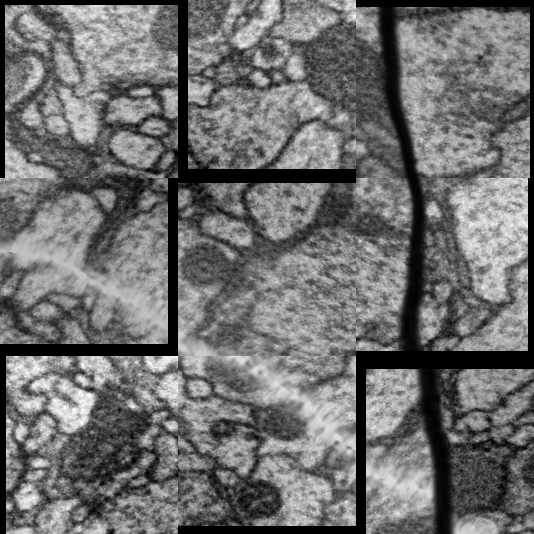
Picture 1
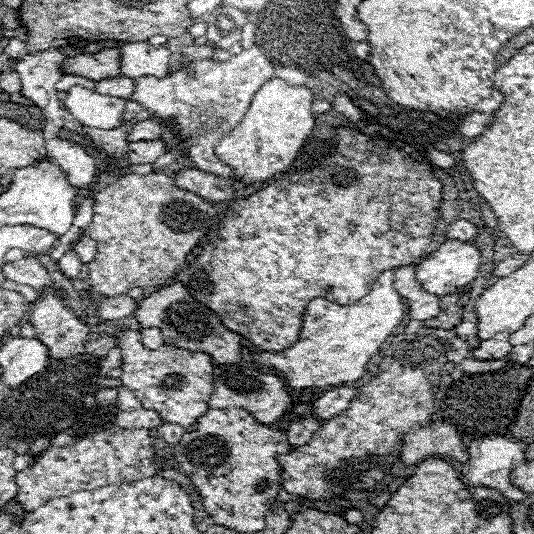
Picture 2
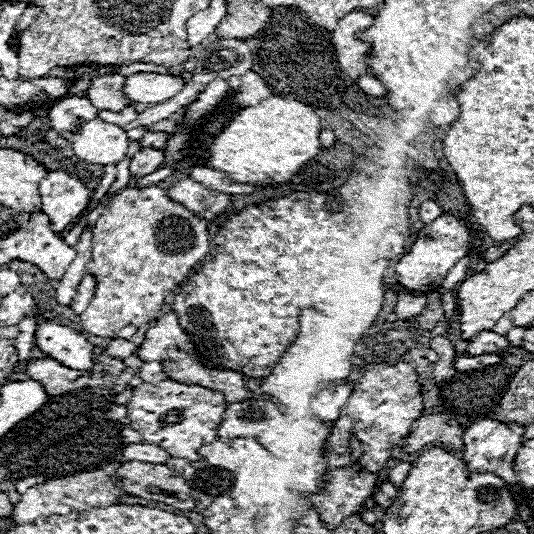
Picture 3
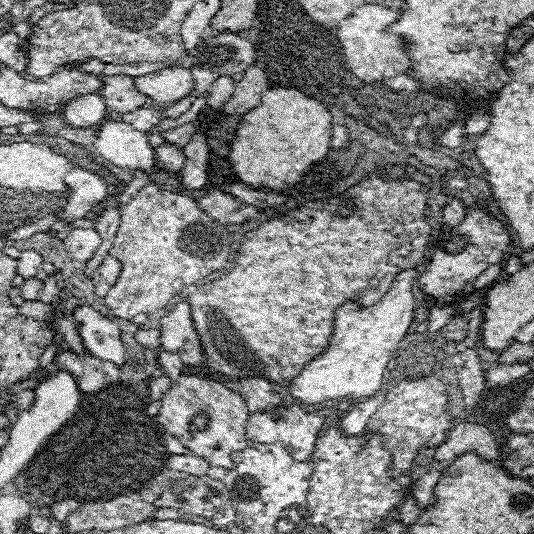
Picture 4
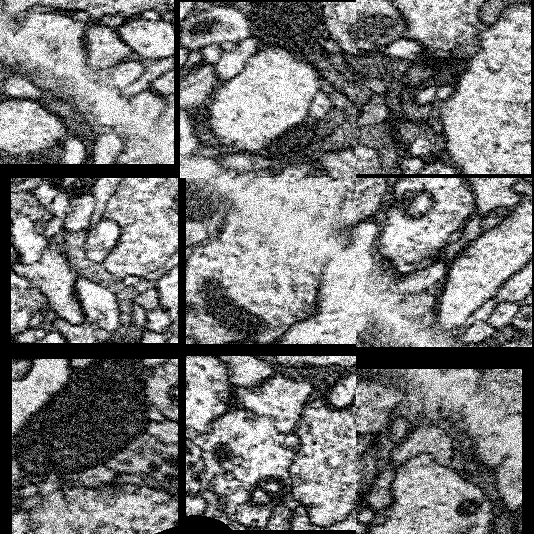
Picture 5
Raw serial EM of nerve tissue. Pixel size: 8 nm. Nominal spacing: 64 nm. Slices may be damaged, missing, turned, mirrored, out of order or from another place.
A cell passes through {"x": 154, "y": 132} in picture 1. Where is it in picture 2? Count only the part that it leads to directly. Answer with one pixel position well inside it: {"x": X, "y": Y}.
{"x": 121, "y": 88}

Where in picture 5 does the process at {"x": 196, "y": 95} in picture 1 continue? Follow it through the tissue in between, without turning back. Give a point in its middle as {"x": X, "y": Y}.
{"x": 153, "y": 39}

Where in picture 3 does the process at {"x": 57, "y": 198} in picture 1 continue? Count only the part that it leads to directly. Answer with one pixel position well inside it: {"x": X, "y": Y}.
{"x": 36, "y": 242}

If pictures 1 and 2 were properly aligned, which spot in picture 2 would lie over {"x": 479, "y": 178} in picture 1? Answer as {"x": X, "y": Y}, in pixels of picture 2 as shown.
{"x": 490, "y": 139}

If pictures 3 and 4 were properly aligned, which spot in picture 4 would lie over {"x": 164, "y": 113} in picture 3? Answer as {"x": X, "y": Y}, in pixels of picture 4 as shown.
{"x": 172, "y": 114}

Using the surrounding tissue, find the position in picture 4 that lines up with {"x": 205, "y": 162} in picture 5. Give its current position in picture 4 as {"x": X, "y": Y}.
{"x": 232, "y": 195}

